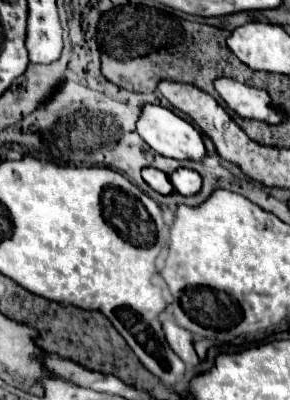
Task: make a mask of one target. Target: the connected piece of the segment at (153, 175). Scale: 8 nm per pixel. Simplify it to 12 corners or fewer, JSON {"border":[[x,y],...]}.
{"border":[[143,168],[141,176],[159,194],[169,194],[169,176]]}

